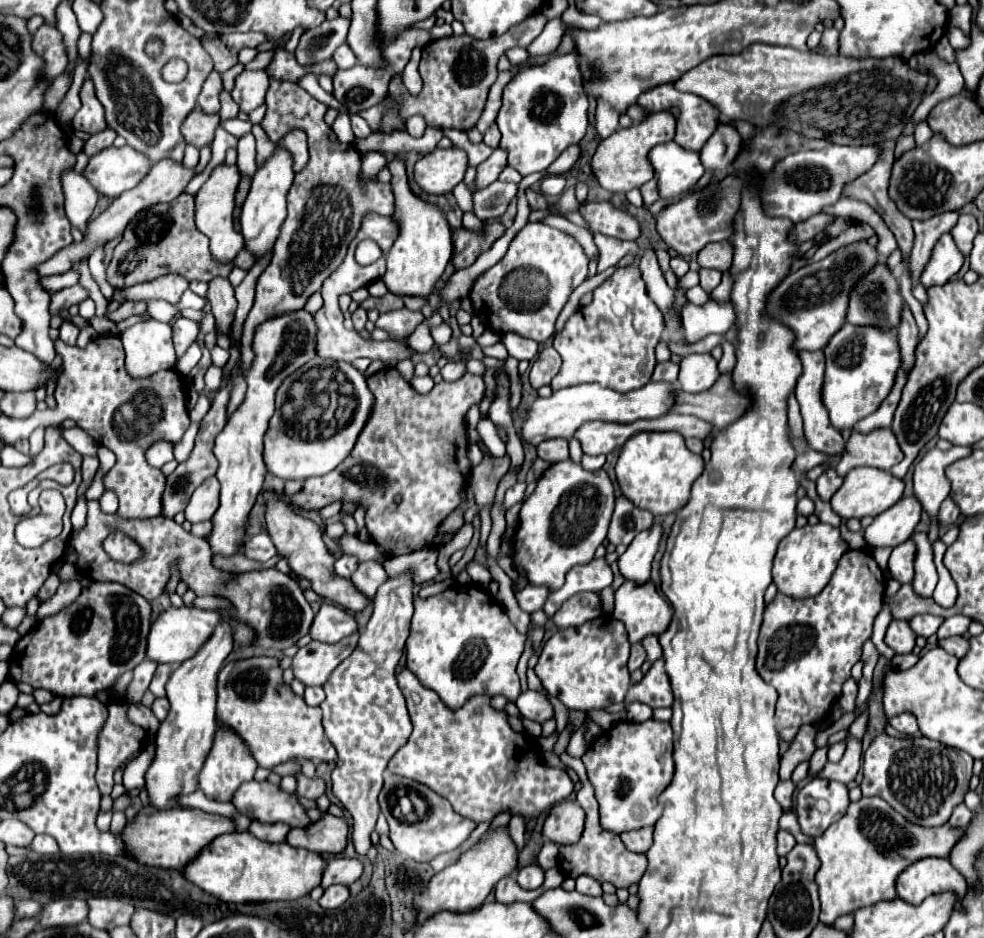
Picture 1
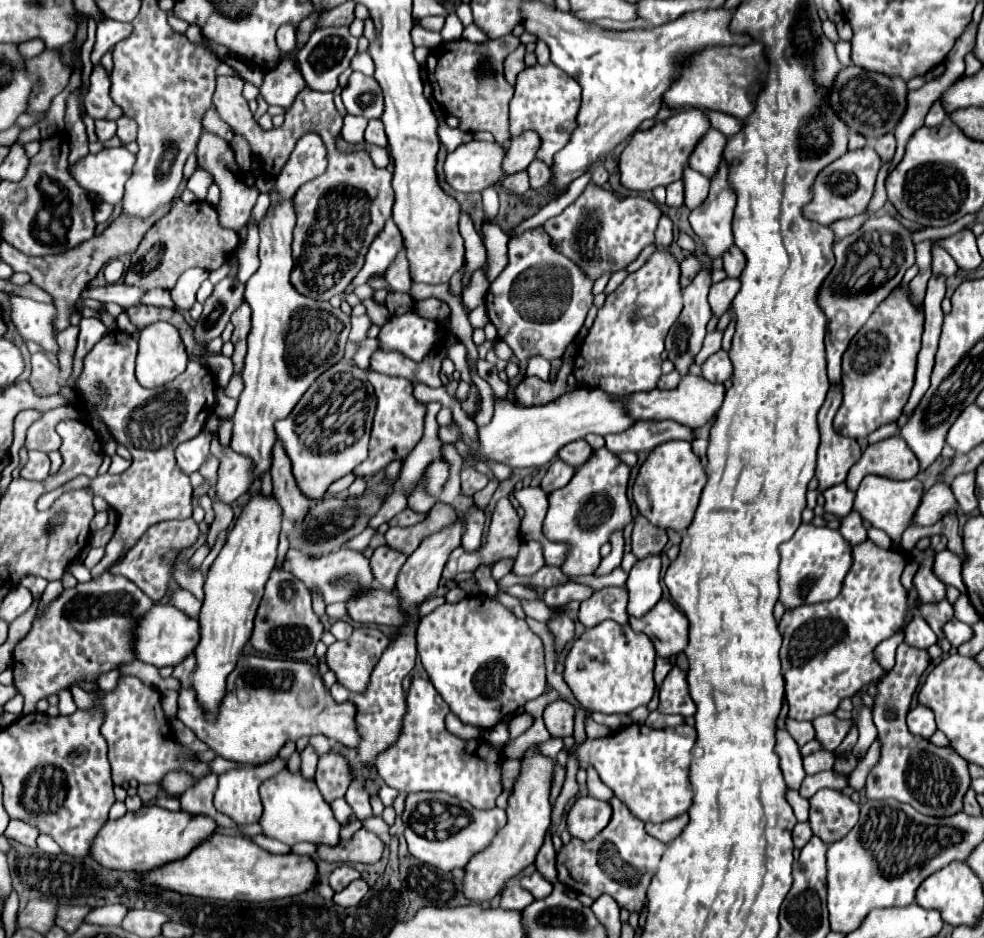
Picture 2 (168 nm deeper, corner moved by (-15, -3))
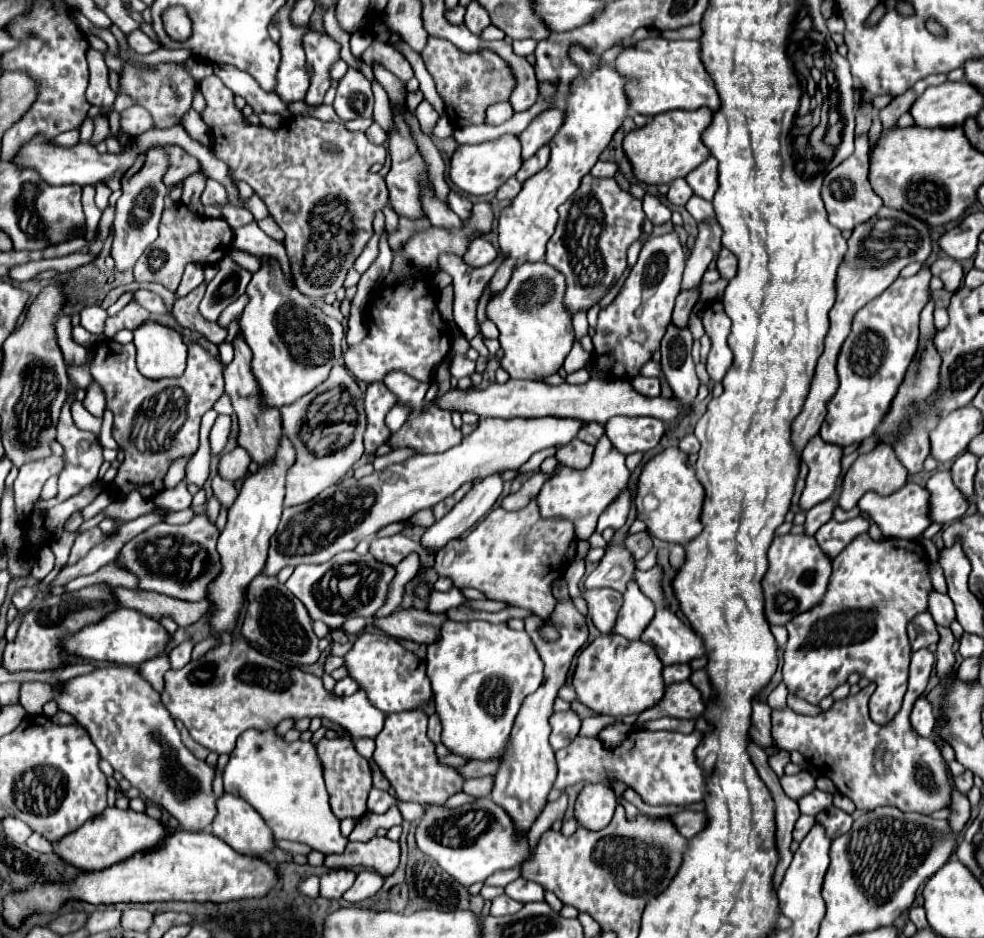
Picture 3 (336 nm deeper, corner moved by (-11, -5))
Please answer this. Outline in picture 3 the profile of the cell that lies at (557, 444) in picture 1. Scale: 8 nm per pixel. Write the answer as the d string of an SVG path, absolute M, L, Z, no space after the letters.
M576 439L576 441L560 447L556 451L556 459L558 459L560 465L566 465L566 467L572 467L572 469L584 469L592 461L592 451L594 451L592 445Z

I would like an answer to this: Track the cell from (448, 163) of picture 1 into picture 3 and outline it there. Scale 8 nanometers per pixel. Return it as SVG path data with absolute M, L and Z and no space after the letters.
M504 135L498 141L478 145L460 145L450 161L450 181L470 195L492 195L506 179L510 179L522 165L520 141L516 135Z

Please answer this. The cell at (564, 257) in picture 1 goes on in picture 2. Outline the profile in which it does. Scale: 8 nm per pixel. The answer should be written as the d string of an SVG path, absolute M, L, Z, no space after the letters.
M542 227L512 237L508 243L508 257L508 267L494 283L490 283L486 309L500 339L506 341L518 357L520 375L526 375L532 357L540 355L548 361L560 359L566 353L566 347L576 339L586 313L592 307L592 281L580 273L578 265L550 247Z

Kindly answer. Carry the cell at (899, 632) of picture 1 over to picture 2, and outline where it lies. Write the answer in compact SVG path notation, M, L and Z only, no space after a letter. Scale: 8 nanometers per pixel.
M914 615L912 621L906 625L904 629L904 643L912 645L912 647L918 647L918 649L928 649L930 645L934 645L938 641L936 633L928 627L928 623L920 617L920 615Z

